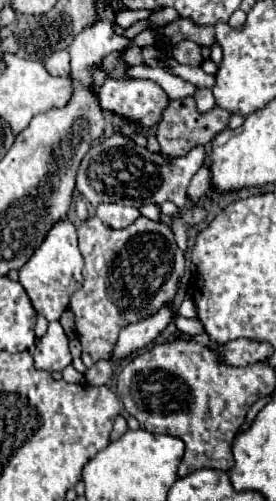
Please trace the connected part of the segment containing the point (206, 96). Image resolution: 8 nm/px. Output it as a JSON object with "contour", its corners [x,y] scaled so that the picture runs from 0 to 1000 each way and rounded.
{"contour":[[[725,176],[703,196],[710,196],[710,216],[725,224],[754,224],[754,220],[768,220],[783,212],[783,200],[775,200],[775,192],[768,192],[768,184],[754,176]]]}

